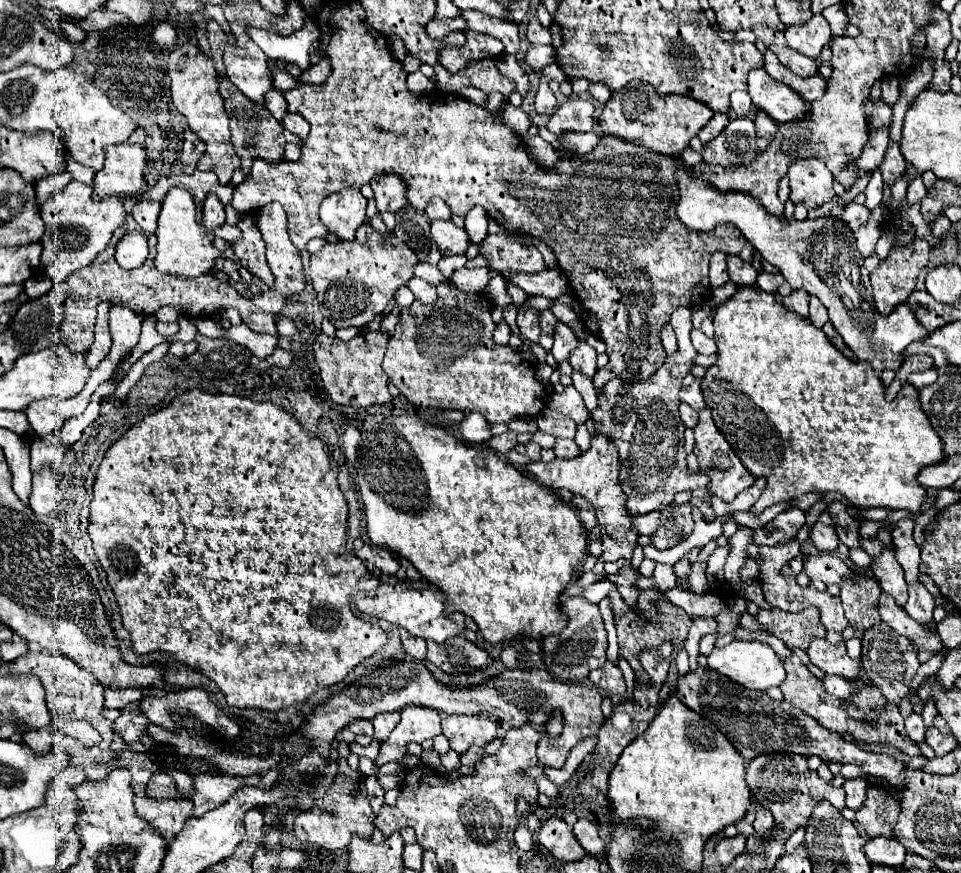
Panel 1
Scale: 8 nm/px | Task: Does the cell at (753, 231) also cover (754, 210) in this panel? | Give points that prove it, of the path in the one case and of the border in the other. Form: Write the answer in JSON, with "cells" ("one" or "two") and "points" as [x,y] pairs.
{"cells":"one","points":[[750,220]]}

